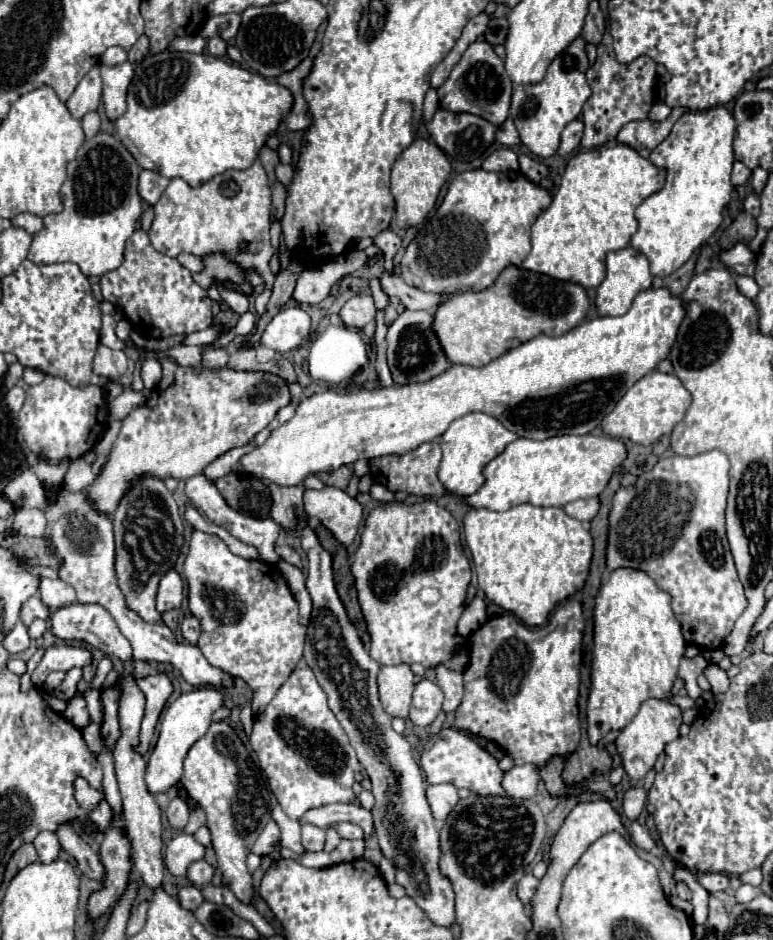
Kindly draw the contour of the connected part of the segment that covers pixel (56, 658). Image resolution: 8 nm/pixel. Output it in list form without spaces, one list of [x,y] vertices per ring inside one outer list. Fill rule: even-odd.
[[[51,646],[47,648],[41,664],[33,670],[31,674],[31,682],[35,686],[41,686],[47,678],[49,672],[53,670],[71,670],[71,668],[85,668],[87,664],[91,664],[91,650],[87,648],[77,648],[77,646]]]

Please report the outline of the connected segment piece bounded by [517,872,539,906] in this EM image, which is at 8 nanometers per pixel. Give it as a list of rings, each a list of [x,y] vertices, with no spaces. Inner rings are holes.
[[[531,872],[521,878],[517,894],[519,894],[519,900],[521,900],[525,906],[529,906],[529,900],[533,898],[533,894],[535,894],[535,890],[537,890],[537,884],[539,884],[539,880],[537,880]]]

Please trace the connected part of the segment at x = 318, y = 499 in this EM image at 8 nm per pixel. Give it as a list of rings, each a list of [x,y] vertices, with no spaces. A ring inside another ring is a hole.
[[[325,486],[321,490],[305,490],[303,506],[305,516],[319,518],[321,524],[337,538],[337,542],[343,546],[353,542],[363,518],[363,508],[345,490],[333,486]]]

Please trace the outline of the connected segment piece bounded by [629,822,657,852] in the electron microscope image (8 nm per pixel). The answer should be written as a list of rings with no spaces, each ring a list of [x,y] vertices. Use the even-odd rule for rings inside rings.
[[[631,822],[629,834],[631,834],[631,840],[635,842],[635,846],[639,846],[639,848],[643,848],[643,850],[647,850],[647,852],[653,852],[653,850],[655,850],[657,844],[655,844],[653,838],[649,836],[647,828],[643,828],[639,822]]]

